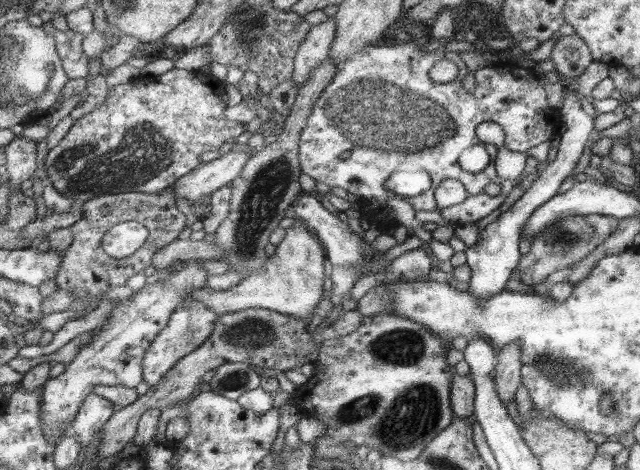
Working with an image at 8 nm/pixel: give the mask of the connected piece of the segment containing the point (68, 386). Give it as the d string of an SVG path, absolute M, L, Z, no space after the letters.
M191 261L181 271L173 272L171 275L166 275L164 282L156 282L154 285L143 287L141 291L130 297L129 300L119 301L119 304L111 310L108 320L99 327L98 336L94 337L91 344L87 344L84 348L79 350L79 353L74 357L73 361L69 363L64 373L59 377L52 378L44 383L42 389L42 396L40 401L40 420L44 425L44 435L50 441L62 441L62 429L68 421L72 421L79 414L85 400L92 393L94 385L123 385L125 387L137 387L139 383L145 381L143 379L143 358L150 349L155 338L162 333L163 329L169 324L170 318L174 312L178 310L181 304L184 303L185 297L199 289L199 287L207 287L207 278L209 274L201 268L201 263Z

